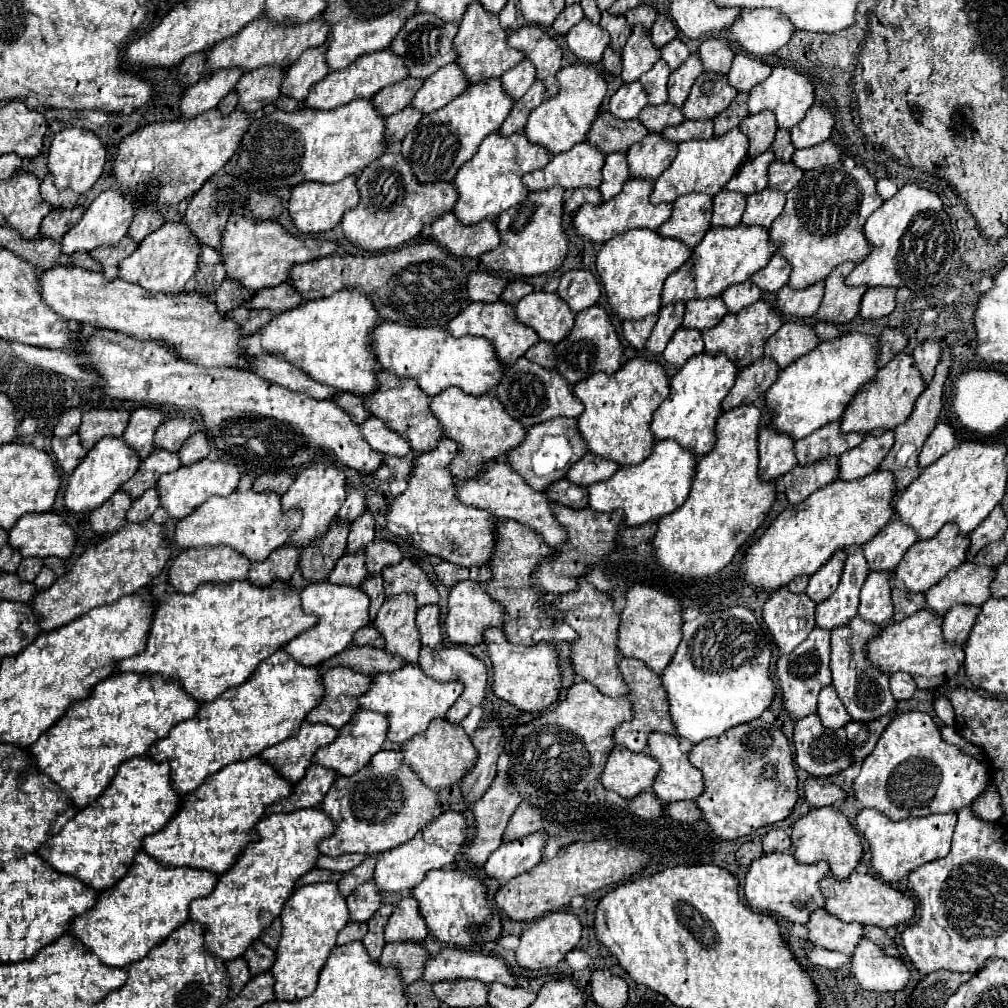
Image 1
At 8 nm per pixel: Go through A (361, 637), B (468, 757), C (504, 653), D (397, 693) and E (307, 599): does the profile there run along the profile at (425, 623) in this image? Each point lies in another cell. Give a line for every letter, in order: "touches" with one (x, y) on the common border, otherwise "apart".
A: apart
B: apart
C: apart
D: apart
E: apart

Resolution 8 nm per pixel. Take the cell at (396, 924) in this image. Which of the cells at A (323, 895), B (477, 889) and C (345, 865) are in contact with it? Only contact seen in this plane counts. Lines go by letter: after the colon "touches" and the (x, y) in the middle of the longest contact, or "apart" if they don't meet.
A: apart
B: touches (420, 913)
C: apart

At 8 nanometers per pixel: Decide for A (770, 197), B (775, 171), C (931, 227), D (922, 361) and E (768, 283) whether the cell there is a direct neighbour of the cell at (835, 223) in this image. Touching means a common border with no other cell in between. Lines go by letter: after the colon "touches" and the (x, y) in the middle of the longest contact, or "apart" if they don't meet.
A: touches (780, 213)
B: touches (796, 183)
C: touches (866, 237)
D: apart
E: touches (789, 265)

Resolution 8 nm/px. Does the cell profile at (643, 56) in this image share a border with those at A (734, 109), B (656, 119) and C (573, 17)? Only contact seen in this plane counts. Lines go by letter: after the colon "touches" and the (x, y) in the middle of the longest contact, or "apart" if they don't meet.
A: apart
B: apart
C: apart

